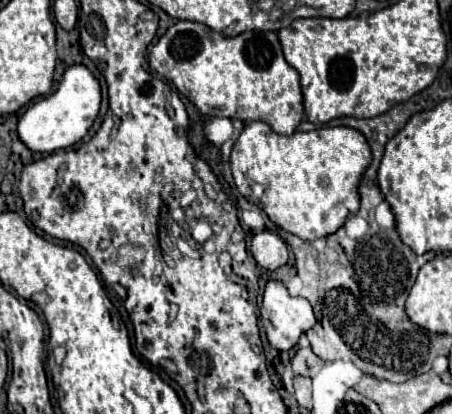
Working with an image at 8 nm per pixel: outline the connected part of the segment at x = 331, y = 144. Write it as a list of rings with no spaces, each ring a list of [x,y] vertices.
[[[258,120],[246,124],[238,136],[230,166],[240,194],[262,208],[276,226],[302,240],[316,240],[334,234],[346,218],[358,212],[358,186],[370,158],[364,134],[354,128],[318,128],[282,136]]]

